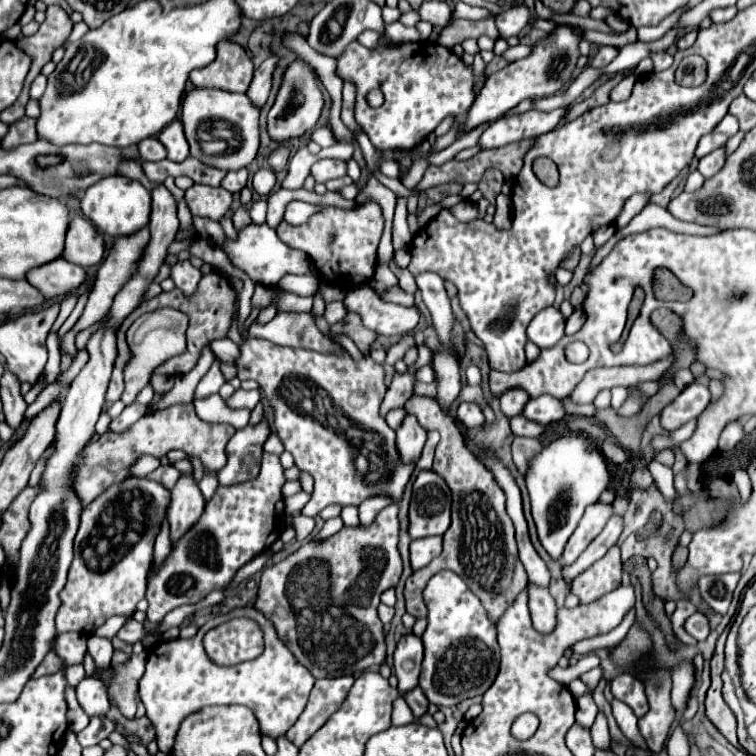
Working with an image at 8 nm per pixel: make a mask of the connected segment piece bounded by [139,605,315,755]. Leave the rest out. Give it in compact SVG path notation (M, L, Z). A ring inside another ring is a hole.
M251 605L237 607L225 615L215 615L197 633L205 633L211 627L221 625L223 621L229 621L233 617L249 617L261 625L265 633L263 655L247 663L239 663L239 665L223 669L219 665L213 665L207 659L205 649L201 645L201 637L197 635L191 639L159 641L149 649L147 669L139 681L139 697L147 709L147 717L151 719L157 731L159 751L169 755L171 747L175 745L179 723L183 723L183 719L189 717L191 713L197 713L209 705L245 705L249 707L259 721L261 735L267 735L273 739L283 737L303 713L315 679L307 671L307 667L297 663L297 659L287 649L287 645L281 643L271 619L267 619L261 611L257 611Z

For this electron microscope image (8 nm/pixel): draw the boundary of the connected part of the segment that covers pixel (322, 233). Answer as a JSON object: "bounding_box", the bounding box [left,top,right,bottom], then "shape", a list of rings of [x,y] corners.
{"bounding_box":[277,201,385,289],"shape":[[[371,201],[347,211],[323,207],[321,213],[313,215],[307,223],[297,227],[283,221],[277,227],[277,235],[289,247],[305,251],[311,257],[313,265],[317,267],[317,273],[321,275],[321,281],[327,281],[341,289],[351,289],[353,285],[363,285],[367,283],[367,279],[373,279],[377,263],[377,245],[383,235],[383,225],[385,219],[381,207]]]}

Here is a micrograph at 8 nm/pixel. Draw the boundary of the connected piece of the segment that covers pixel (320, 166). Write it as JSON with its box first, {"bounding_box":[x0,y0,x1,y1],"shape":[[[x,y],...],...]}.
{"bounding_box":[310,159,345,184],"shape":[[[319,159],[310,170],[316,183],[325,184],[329,179],[345,175],[345,161],[341,159]]]}

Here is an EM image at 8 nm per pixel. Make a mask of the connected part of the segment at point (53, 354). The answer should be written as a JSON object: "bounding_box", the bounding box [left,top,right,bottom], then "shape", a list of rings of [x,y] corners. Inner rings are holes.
{"bounding_box":[25,333,61,405],"shape":[[[49,333],[49,337],[47,337],[47,347],[49,347],[47,367],[45,367],[43,375],[33,383],[31,391],[25,395],[25,401],[27,401],[29,405],[31,405],[31,403],[37,399],[37,395],[39,395],[49,383],[53,383],[53,381],[57,379],[57,375],[59,375],[59,357],[61,357],[61,353],[59,353],[59,343],[57,343],[57,335],[55,335],[55,333]]]}

